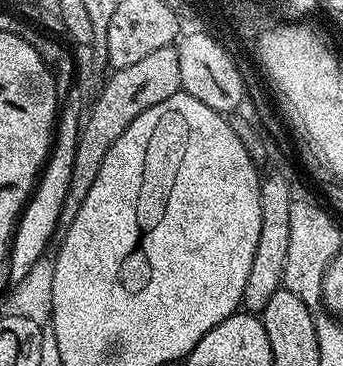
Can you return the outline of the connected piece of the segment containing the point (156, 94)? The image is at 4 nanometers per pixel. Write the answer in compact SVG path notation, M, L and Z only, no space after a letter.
M173 45L156 48L156 52L136 60L136 64L128 64L128 68L114 70L111 75L110 79L107 77L101 83L102 91L91 106L90 115L85 115L78 131L78 143L72 160L72 176L69 177L68 192L65 193L56 228L49 240L49 251L56 252L67 236L69 224L76 220L96 175L100 173L100 164L104 164L104 156L108 156L108 148L112 148L112 144L116 144L116 140L124 136L124 128L128 128L128 124L132 124L132 120L136 120L140 112L148 112L148 108L161 104L168 100L168 96L182 90L180 56Z

